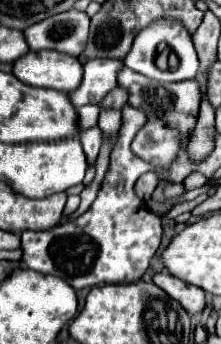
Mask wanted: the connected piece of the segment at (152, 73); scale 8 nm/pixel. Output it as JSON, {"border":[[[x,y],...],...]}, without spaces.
{"border":[[[160,19],[152,27],[146,27],[144,31],[140,31],[140,35],[136,35],[130,53],[124,57],[124,65],[144,77],[172,83],[172,81],[186,81],[196,77],[198,55],[188,31],[180,23]]]}

